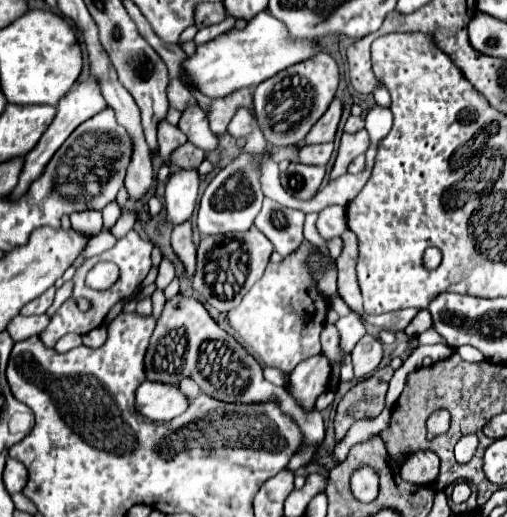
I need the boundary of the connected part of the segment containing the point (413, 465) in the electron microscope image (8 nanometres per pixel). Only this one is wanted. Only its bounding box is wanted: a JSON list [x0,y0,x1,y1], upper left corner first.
[402,451,440,483]

